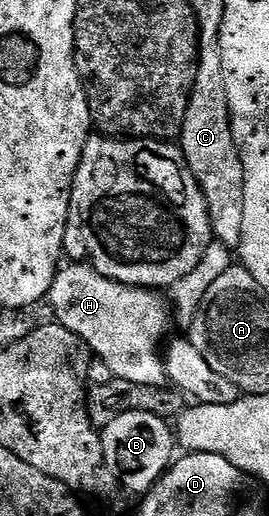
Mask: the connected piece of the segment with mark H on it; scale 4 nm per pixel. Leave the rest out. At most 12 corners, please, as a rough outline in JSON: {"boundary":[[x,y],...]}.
{"boundary":[[84,262],[53,279],[56,323],[118,381],[161,386],[170,305]]}

